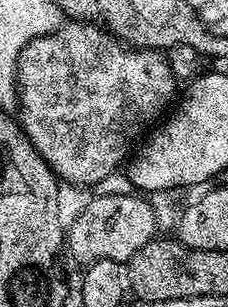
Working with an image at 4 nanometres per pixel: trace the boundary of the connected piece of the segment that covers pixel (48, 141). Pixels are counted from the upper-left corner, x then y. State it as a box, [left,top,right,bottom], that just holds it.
[16,22,174,186]

